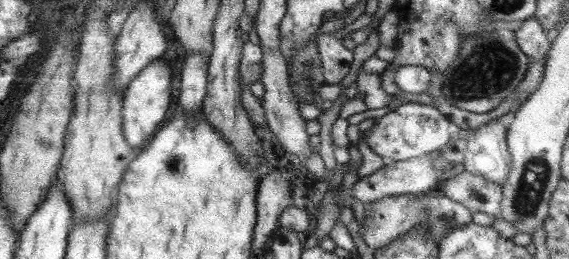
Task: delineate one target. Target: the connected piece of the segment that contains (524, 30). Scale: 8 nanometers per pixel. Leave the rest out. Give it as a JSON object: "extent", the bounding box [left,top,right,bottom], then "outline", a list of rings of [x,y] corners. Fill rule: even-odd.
{"extent":[512,16,551,60],"outline":[[[533,16],[522,21],[512,35],[518,48],[532,60],[542,60],[548,54],[551,35],[542,30],[540,22]]]}

